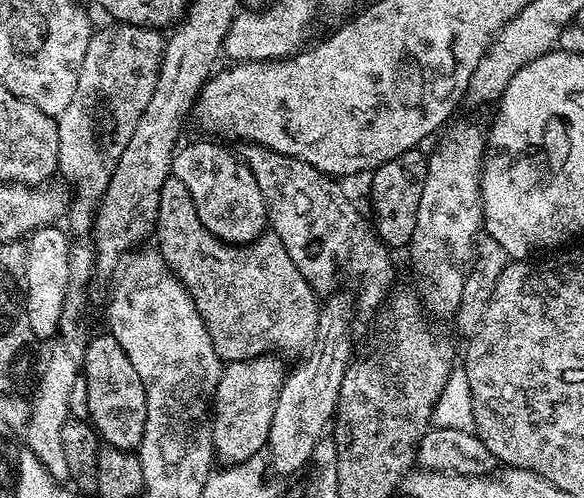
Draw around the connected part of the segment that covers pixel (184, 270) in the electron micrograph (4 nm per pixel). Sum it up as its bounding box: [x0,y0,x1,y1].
[155,175,321,362]

